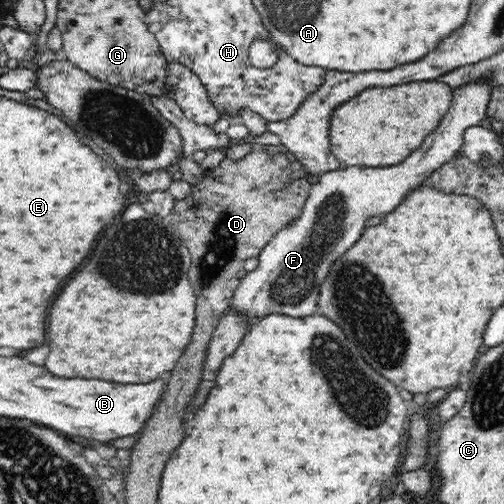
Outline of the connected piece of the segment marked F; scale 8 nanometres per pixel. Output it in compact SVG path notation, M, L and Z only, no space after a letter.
M476 78L476 81L453 89L450 110L441 118L436 130L400 164L384 168L350 166L320 175L318 183L312 185L300 218L284 226L259 254L256 269L239 279L228 310L244 315L248 327L254 324L256 318L273 313L292 318L317 314L319 286L324 282L324 274L328 274L334 258L360 240L368 218L382 217L396 210L410 191L421 186L440 166L459 155L464 130L480 125L480 121L484 120L491 90L487 78Z

